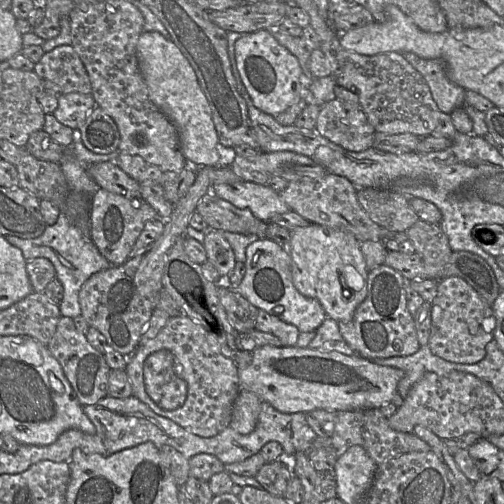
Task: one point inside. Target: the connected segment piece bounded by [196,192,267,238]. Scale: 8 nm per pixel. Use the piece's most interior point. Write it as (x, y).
(219, 214)

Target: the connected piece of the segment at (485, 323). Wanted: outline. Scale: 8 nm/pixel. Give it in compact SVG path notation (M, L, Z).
M449 276L437 281L437 293L431 303L431 332L428 347L446 361L473 364L486 355L487 344L494 339L495 317L491 306L465 280Z

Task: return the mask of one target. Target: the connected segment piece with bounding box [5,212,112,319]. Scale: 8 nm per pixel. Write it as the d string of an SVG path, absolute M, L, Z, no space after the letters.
M60 212L55 224L46 226L44 232L34 239L21 239L15 236L5 236L6 240L21 250L26 261L35 258L48 259L54 266L56 272L56 279L62 284L64 289L63 299L60 302L59 310L62 316L68 318L76 318L81 315L81 308L79 303L79 292L83 283L92 275L110 268L112 265L99 253L98 249L92 242L90 236L85 236L83 232L75 226L66 214Z

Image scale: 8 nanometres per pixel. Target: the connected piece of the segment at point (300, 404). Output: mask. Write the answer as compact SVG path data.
M260 346L251 351L240 350L236 358L242 389L251 391L282 413L307 413L313 410L354 411L379 409L391 403L398 393L398 383L404 372L382 366L358 355L348 356L336 351L323 352L310 348Z

